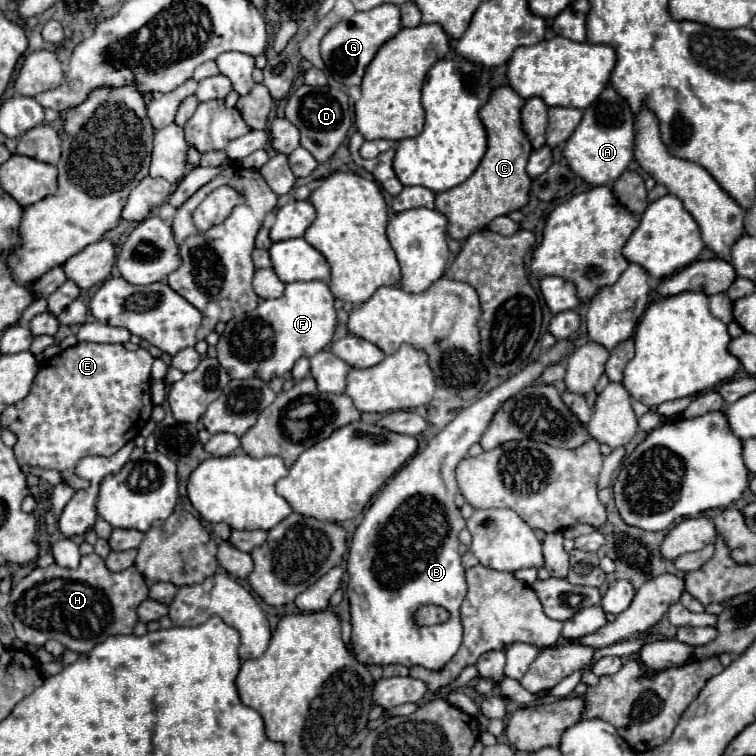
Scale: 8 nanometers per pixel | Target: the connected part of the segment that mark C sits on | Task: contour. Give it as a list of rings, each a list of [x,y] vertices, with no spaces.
[[[500,86],[492,92],[490,100],[480,110],[480,118],[488,134],[488,150],[480,166],[464,184],[436,194],[436,210],[448,218],[448,234],[458,242],[466,240],[474,232],[486,230],[494,218],[522,210],[528,204],[532,178],[526,174],[526,162],[532,152],[532,144],[522,130],[522,106],[524,98],[510,86]]]

